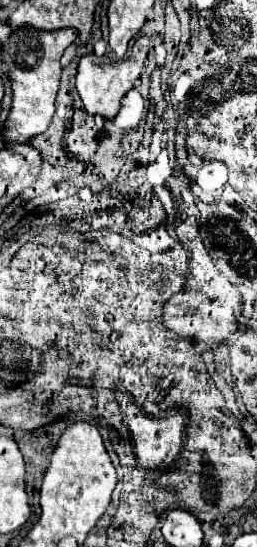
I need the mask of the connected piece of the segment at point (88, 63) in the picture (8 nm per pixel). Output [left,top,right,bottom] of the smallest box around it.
[76,37,148,119]

